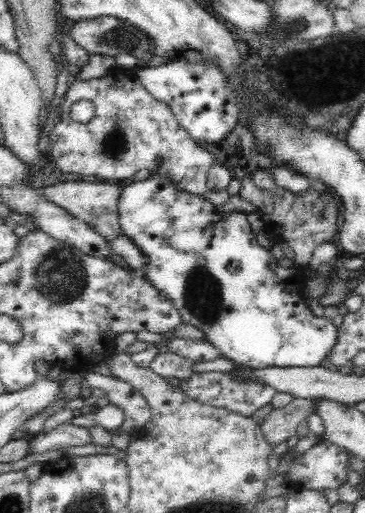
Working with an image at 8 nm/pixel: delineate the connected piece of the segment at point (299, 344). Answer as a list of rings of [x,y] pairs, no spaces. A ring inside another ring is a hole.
[[[151,176],[146,181],[131,182],[129,185],[121,188],[118,200],[118,220],[124,234],[129,237],[149,259],[149,264],[141,275],[147,282],[155,285],[159,292],[165,297],[173,300],[177,305],[179,313],[183,317],[183,322],[201,329],[207,335],[208,342],[219,351],[220,355],[228,358],[240,369],[265,369],[265,368],[293,368],[293,367],[317,367],[320,360],[329,354],[333,348],[336,339],[337,328],[333,326],[332,321],[325,317],[313,317],[311,310],[304,305],[302,292],[305,286],[306,273],[303,266],[288,266],[284,261],[278,261],[271,255],[267,249],[263,249],[256,241],[256,236],[251,233],[251,228],[247,223],[246,212],[231,212],[230,214],[216,214],[215,206],[201,196],[186,196],[183,192],[178,192],[177,188],[158,176]]]

